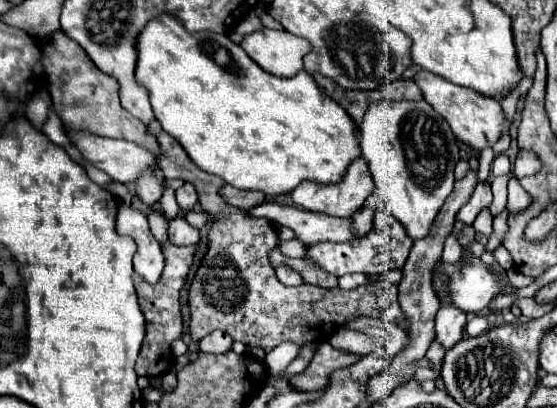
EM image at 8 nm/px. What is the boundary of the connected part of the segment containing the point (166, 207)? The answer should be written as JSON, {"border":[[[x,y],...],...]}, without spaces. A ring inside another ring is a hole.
{"border":[[[165,190],[163,192],[163,198],[159,202],[159,208],[161,208],[161,212],[165,214],[167,220],[173,220],[179,214],[179,206],[175,202],[175,192],[173,190]]]}

